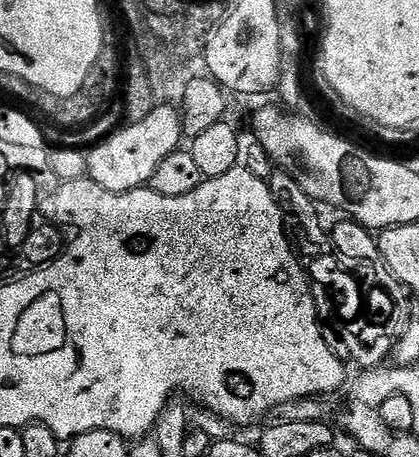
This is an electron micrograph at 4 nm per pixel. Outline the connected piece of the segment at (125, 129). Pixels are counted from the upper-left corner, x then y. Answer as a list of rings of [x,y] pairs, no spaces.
[[[158,105],[149,117],[140,124],[127,123],[111,132],[105,139],[99,140],[86,152],[87,175],[101,189],[109,189],[118,195],[146,188],[151,182],[157,165],[169,157],[169,153],[180,150],[184,142],[183,117],[180,108],[175,105]]]

